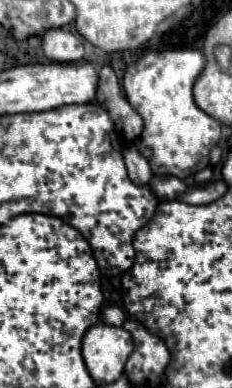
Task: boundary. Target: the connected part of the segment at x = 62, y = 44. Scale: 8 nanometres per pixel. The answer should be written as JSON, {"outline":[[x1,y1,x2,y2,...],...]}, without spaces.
{"outline":[[48,29,42,35,44,55,58,63,72,63,84,57,84,43,64,29]]}

